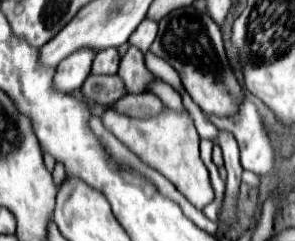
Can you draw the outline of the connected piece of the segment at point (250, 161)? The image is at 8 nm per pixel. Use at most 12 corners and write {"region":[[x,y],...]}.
{"region":[[243,101],[231,119],[209,117],[235,135],[241,165],[263,177],[273,169],[273,147],[259,113]]}

